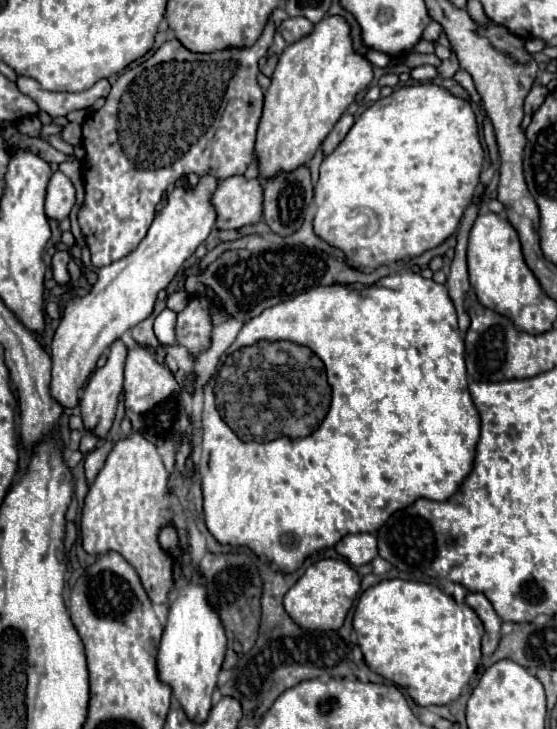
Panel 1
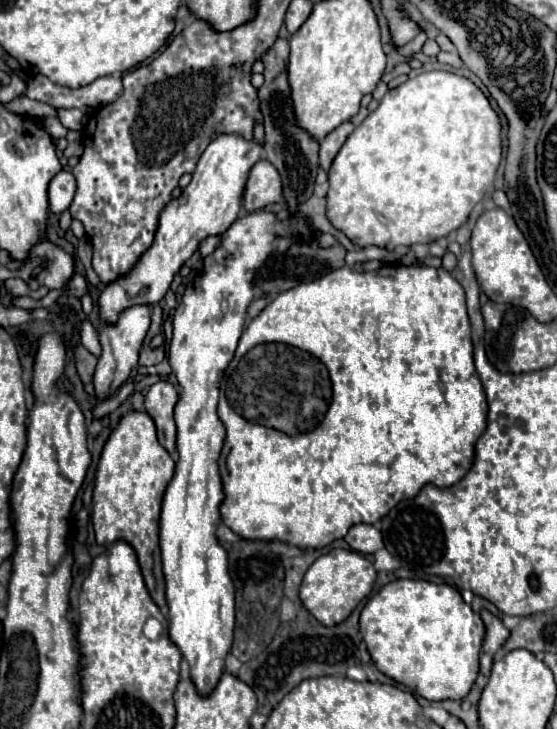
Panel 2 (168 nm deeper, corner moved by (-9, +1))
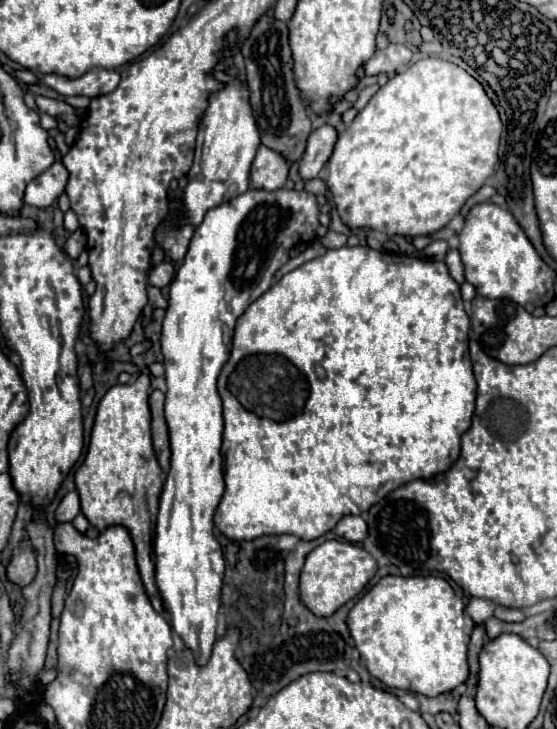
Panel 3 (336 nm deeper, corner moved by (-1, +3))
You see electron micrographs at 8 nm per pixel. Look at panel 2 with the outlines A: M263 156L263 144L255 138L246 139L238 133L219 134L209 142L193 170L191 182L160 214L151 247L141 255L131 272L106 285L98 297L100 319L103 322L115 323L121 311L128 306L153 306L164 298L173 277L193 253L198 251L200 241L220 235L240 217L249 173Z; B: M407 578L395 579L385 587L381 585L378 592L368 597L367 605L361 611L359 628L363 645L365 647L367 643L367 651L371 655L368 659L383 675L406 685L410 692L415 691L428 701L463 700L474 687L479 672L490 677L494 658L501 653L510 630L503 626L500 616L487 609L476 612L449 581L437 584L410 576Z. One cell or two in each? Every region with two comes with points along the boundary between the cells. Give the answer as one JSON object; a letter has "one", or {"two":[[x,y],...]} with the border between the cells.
{"A":"one","B":{"two":[[479,613],[484,625],[484,634],[478,656],[480,671]]}}

